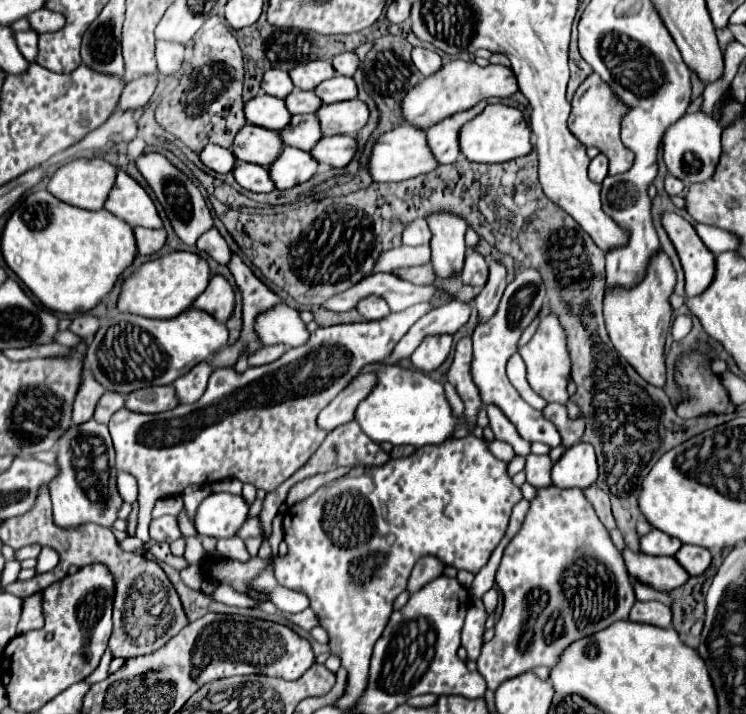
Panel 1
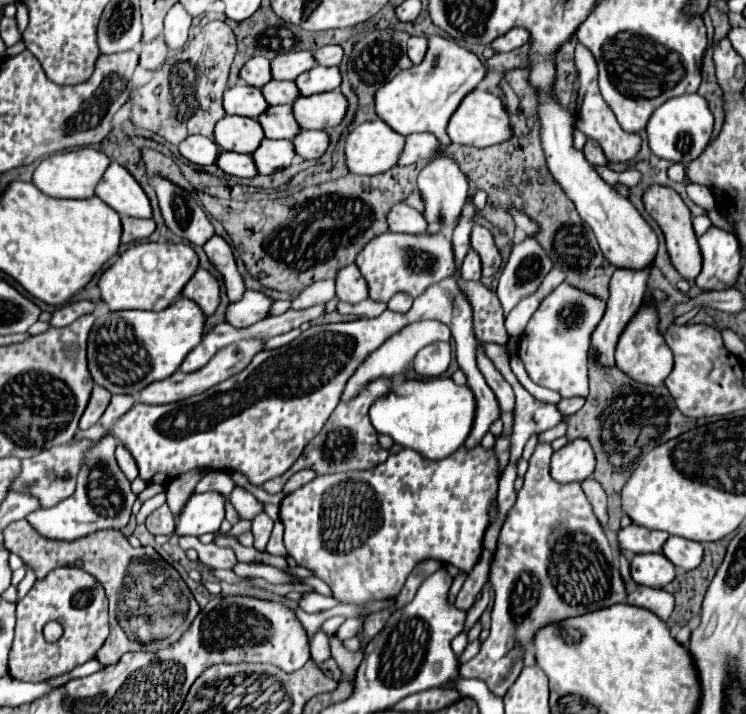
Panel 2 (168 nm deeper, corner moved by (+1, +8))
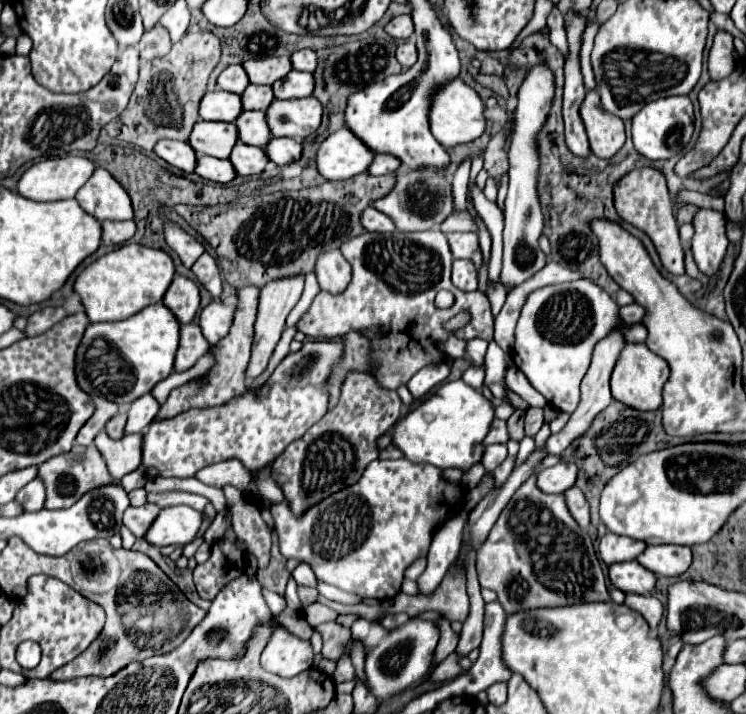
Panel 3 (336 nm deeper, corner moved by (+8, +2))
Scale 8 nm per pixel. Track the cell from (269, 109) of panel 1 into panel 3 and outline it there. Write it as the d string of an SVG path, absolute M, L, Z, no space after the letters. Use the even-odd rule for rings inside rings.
M207 92L199 102L199 118L201 120L221 120L221 122L235 122L241 114L241 100L237 94L231 92Z

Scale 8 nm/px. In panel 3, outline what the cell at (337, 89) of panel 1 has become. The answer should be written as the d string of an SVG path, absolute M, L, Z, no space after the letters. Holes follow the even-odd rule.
M291 70L287 74L287 78L281 78L271 88L273 88L275 98L281 98L281 100L305 98L305 96L313 94L313 74Z

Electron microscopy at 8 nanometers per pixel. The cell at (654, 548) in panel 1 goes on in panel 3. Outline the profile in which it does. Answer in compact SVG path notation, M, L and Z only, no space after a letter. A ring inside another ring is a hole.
M609 532L599 542L599 556L609 566L615 562L635 560L643 552L643 548L645 548L643 542L635 542L627 536L617 536L617 534Z

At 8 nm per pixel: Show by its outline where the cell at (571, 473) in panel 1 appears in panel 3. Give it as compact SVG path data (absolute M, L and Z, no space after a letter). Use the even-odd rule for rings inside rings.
M559 462L551 468L543 468L537 474L537 486L539 490L547 494L561 494L567 488L571 488L577 480L577 468L567 462Z

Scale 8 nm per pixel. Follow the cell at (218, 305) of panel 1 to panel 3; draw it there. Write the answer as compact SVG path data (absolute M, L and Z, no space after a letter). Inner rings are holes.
M175 276L167 288L167 294L163 296L163 304L175 314L181 324L189 324L199 308L197 284L185 276Z

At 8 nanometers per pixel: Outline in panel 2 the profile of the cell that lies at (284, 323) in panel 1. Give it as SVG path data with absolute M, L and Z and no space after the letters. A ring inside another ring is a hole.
M248 290L240 302L230 304L230 308L226 310L226 322L238 328L252 326L258 320L264 320L270 316L272 304L274 304L274 298L266 296L264 292Z

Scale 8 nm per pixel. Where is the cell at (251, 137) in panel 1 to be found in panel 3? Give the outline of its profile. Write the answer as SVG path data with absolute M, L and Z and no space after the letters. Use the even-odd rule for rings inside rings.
M197 122L189 134L189 146L197 156L229 158L237 144L237 128L231 122Z

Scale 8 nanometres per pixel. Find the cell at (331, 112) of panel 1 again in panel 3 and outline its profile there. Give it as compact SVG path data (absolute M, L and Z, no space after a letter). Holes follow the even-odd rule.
M313 96L299 100L275 100L267 108L267 124L271 126L271 136L303 140L319 128L321 114L321 102Z

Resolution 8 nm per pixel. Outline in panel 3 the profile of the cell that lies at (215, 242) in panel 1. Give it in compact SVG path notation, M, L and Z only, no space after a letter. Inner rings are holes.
M203 254L195 264L193 264L193 274L197 276L197 280L207 288L207 292L213 298L221 296L221 272L219 266L215 262L215 258L211 254Z

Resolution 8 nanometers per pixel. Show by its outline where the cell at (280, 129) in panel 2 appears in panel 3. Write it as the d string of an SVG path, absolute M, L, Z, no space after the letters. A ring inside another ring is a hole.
M243 112L239 114L239 120L235 120L235 126L239 130L239 142L251 144L251 146L265 146L271 140L269 126L265 122L265 112Z

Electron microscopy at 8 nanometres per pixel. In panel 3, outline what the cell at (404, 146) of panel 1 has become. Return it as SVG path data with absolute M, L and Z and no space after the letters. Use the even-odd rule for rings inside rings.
M347 128L329 134L317 148L317 172L325 180L347 180L367 172L373 152Z

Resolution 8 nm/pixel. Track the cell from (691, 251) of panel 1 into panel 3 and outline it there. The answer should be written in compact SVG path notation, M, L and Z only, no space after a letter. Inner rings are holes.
M649 166L627 172L613 186L613 202L615 202L617 214L621 216L621 220L633 224L635 228L643 230L651 238L663 266L671 274L685 274L683 248L679 242L679 228L677 228L677 220L673 216L673 202L671 202L671 194L667 190L667 180L665 180L663 172L657 168L649 168Z

